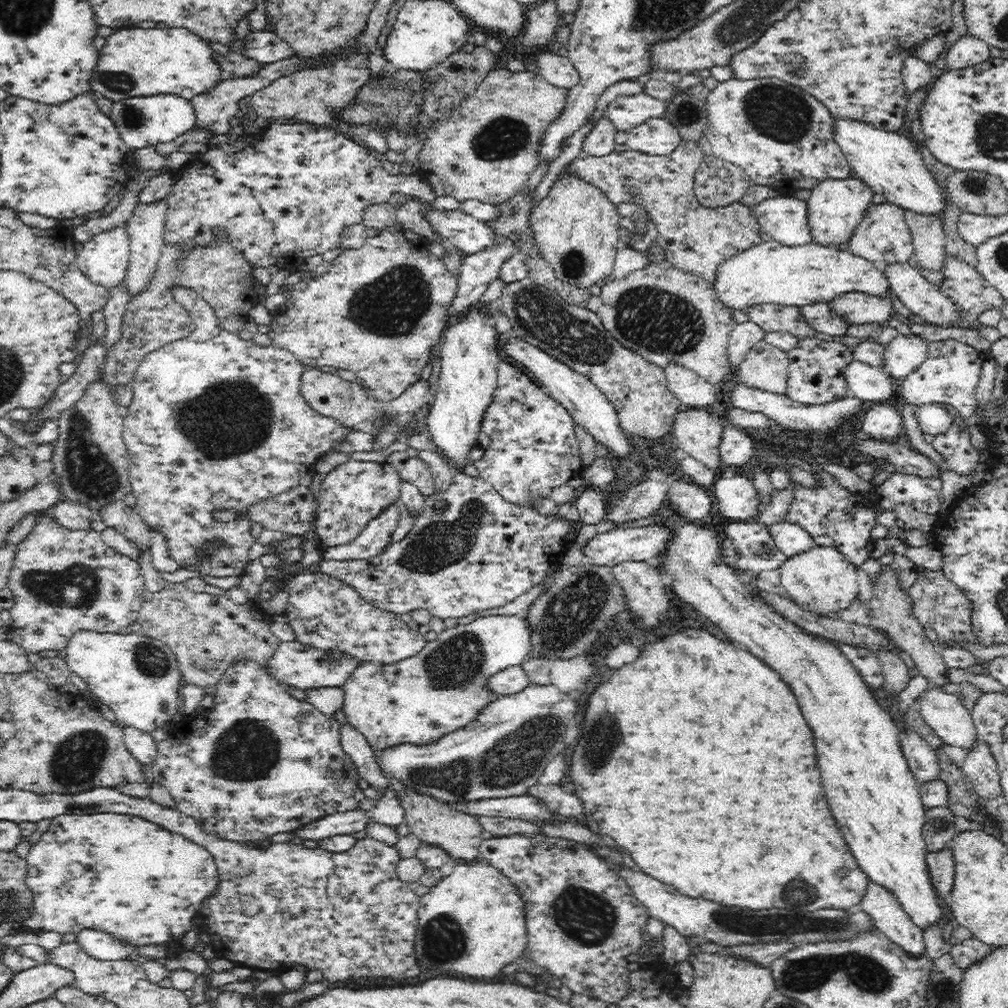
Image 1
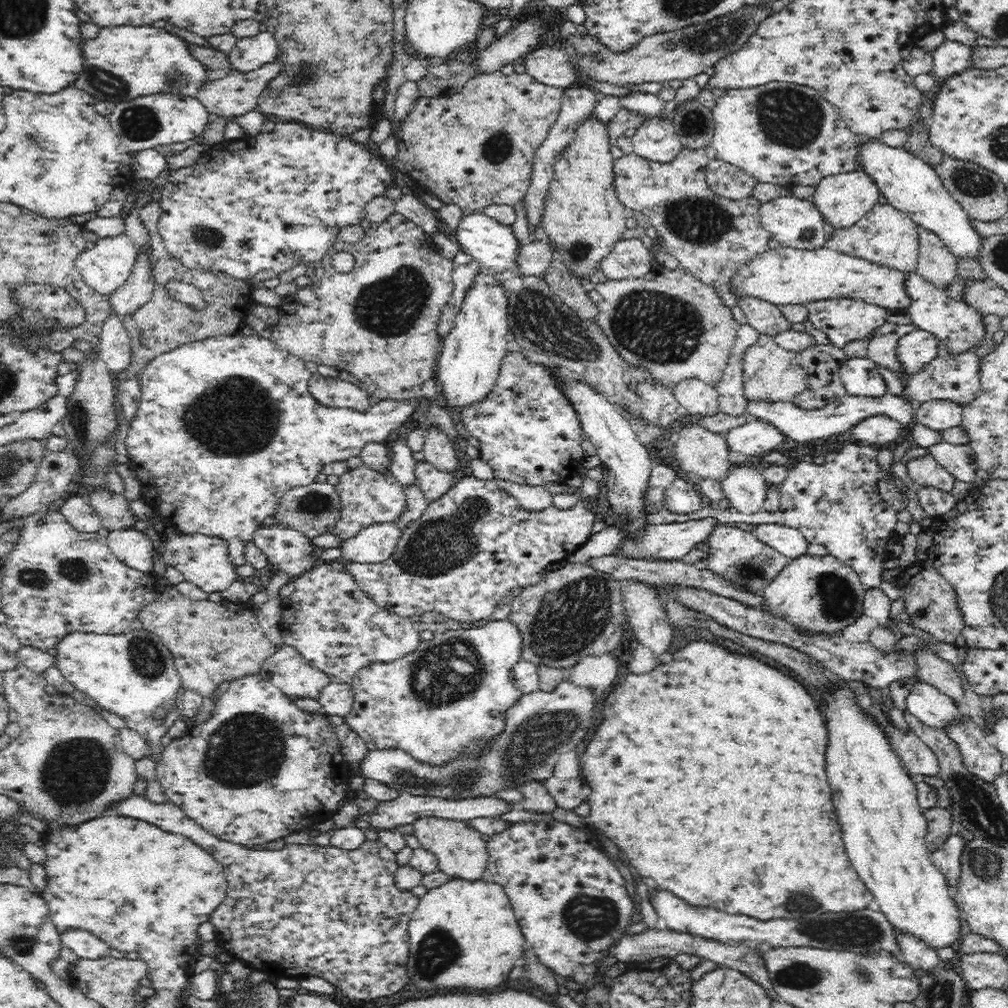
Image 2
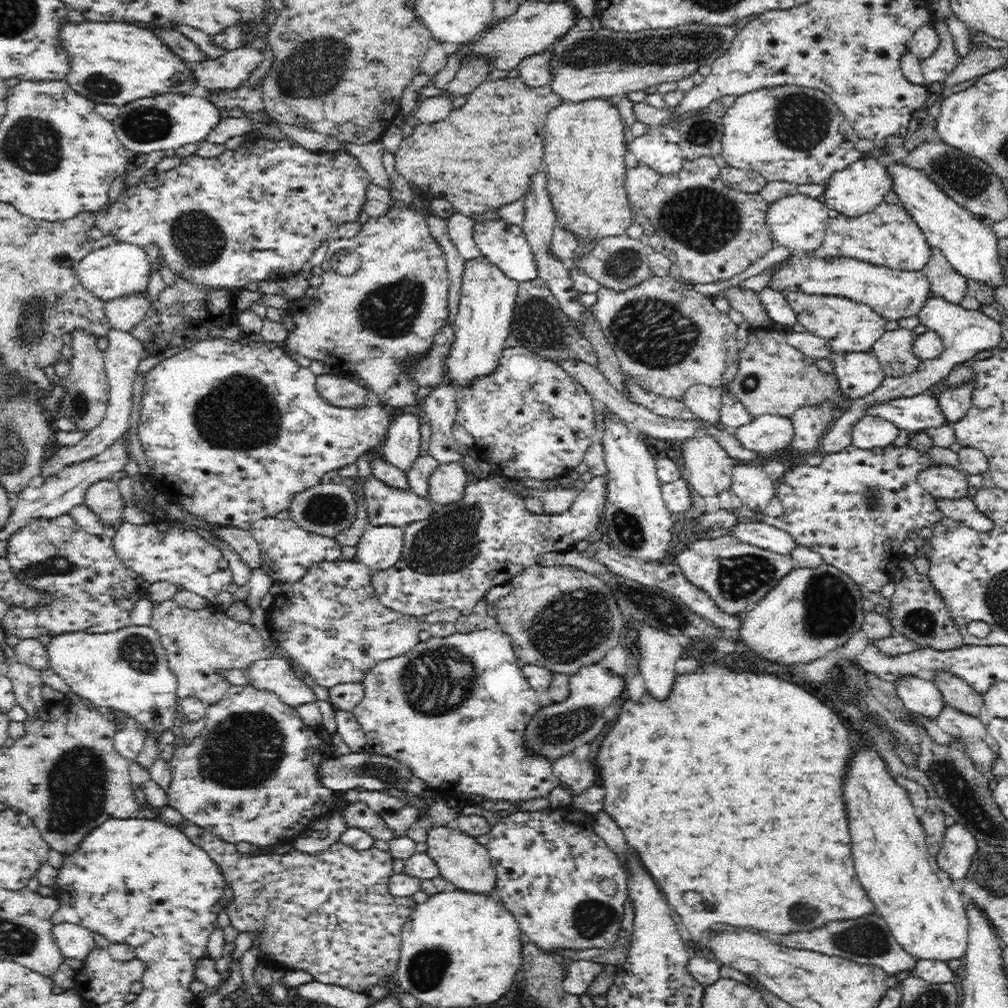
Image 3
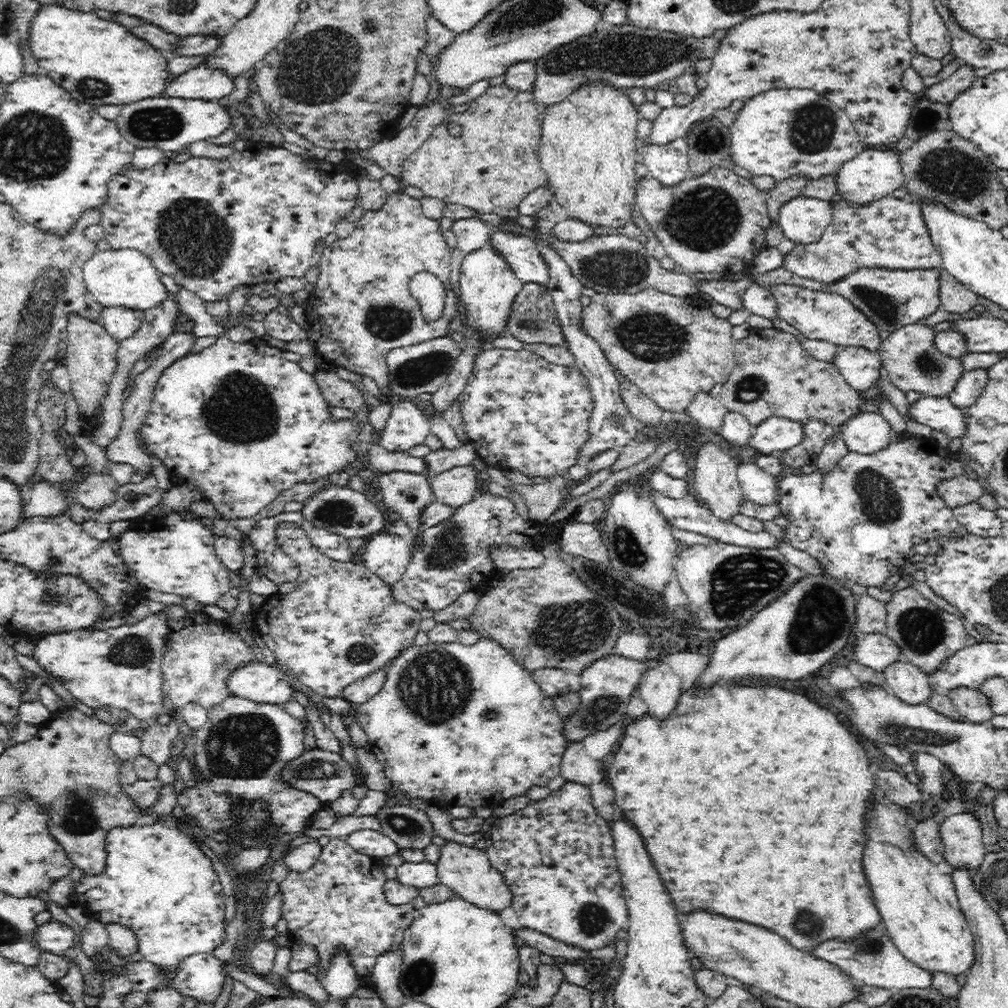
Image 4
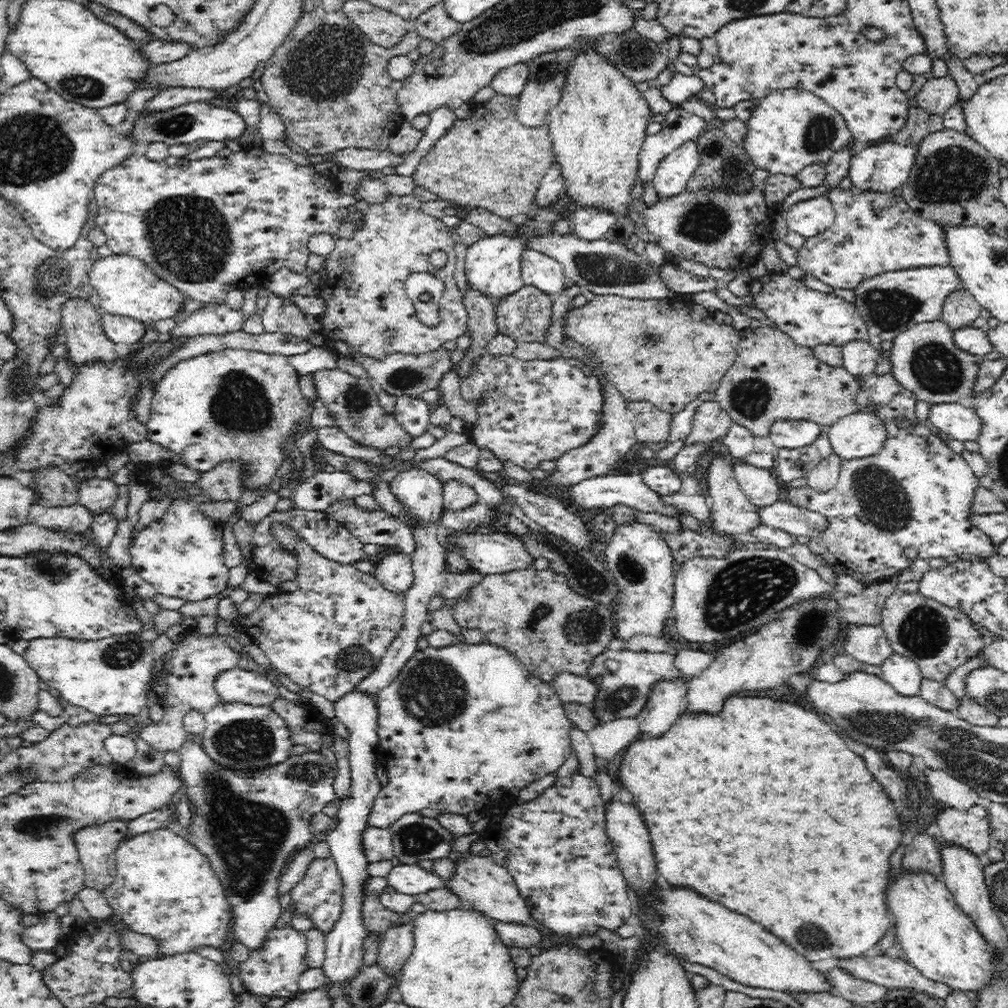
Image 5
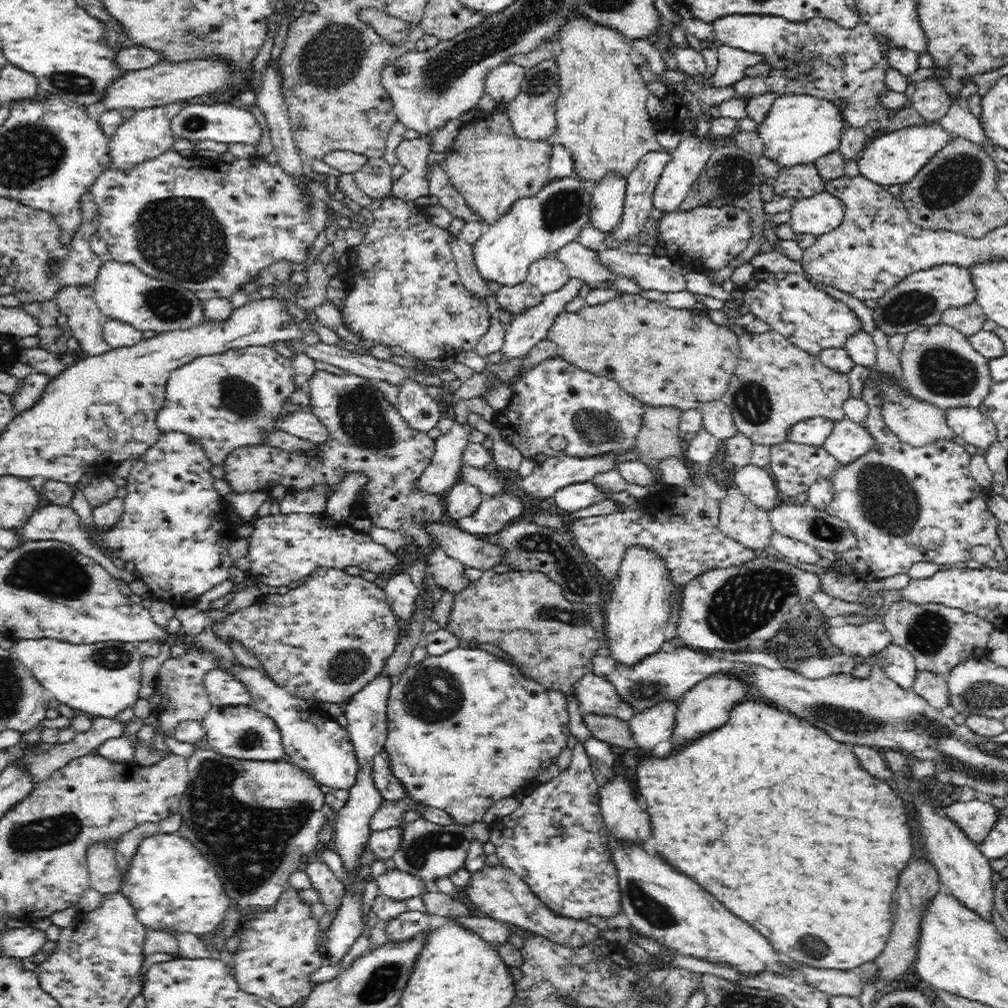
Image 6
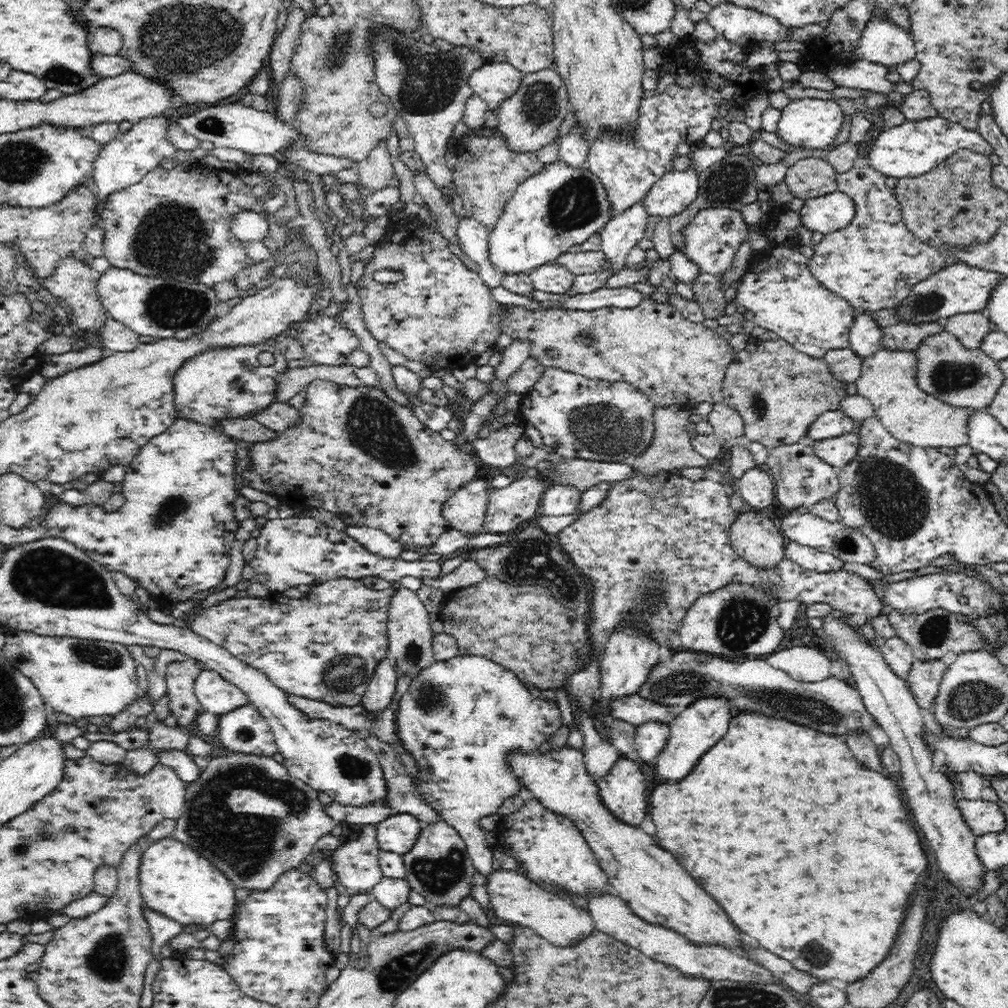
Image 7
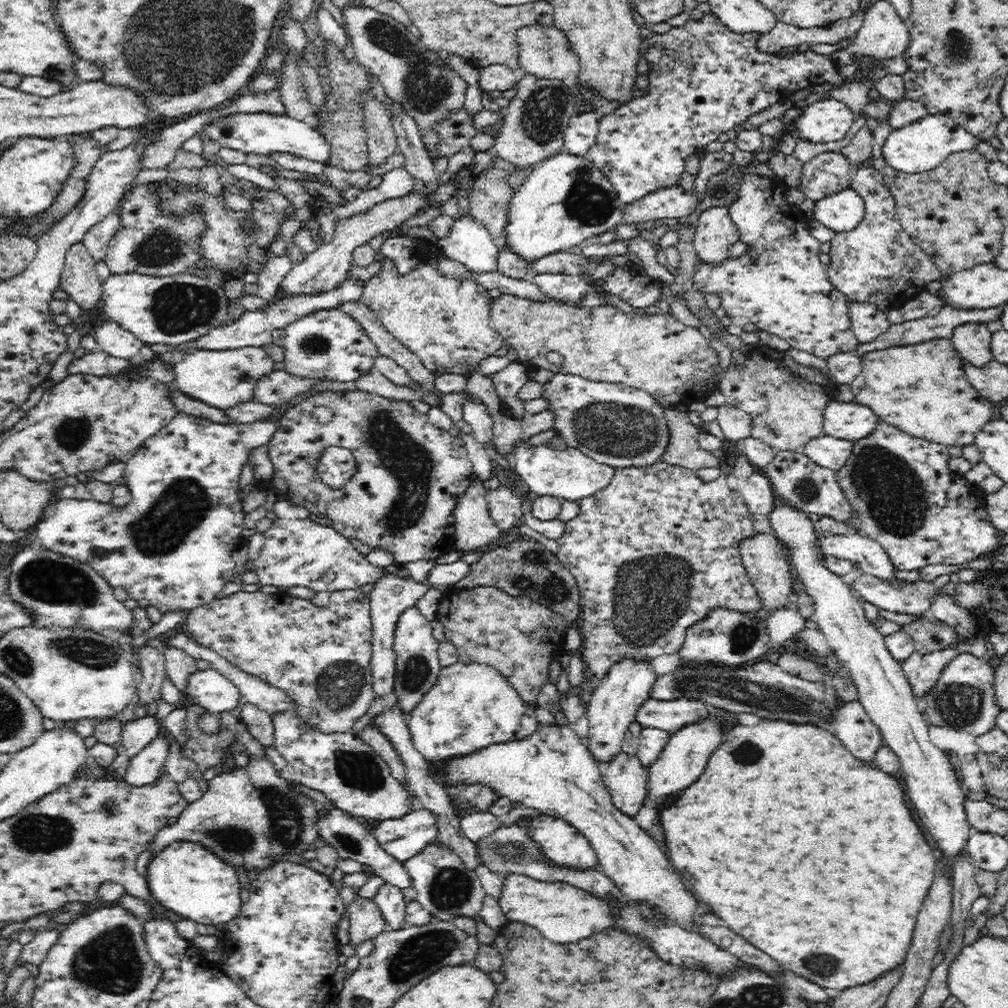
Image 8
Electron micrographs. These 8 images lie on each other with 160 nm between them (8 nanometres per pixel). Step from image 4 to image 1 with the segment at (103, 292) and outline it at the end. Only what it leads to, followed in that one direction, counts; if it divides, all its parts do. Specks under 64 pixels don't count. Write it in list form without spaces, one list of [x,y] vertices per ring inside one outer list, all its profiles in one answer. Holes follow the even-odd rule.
[[[124,226],[105,230],[76,249],[77,268],[102,287],[116,287],[127,274],[130,258]]]

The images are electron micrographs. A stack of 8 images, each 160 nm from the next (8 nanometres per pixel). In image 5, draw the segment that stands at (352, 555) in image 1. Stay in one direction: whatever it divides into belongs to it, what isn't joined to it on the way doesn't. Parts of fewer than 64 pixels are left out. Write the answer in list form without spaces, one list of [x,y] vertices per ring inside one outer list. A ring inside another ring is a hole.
[[[400,549],[399,552],[388,552],[386,556],[377,558],[374,563],[372,574],[382,583],[382,586],[398,593],[406,593],[413,580],[411,554]]]

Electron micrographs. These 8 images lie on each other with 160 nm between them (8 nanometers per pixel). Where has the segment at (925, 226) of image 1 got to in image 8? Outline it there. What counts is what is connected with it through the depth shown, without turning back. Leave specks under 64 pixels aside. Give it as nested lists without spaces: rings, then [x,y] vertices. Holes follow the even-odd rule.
[[[966,322],[952,328],[950,342],[962,358],[974,366],[982,366],[993,359],[990,351],[992,334],[986,322]]]

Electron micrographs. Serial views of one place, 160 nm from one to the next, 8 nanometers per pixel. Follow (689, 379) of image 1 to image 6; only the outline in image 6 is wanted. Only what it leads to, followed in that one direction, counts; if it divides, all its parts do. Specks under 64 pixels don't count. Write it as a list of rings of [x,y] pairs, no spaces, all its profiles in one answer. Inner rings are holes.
[[[722,401],[704,402],[699,410],[702,414],[702,429],[718,440],[726,440],[738,431],[728,408]]]

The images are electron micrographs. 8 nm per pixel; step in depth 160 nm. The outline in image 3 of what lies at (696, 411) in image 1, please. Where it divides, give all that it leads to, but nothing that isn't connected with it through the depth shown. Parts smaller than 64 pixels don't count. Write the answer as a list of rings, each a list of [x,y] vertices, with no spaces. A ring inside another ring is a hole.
[[[710,435],[701,438],[690,436],[680,441],[684,458],[682,475],[698,494],[702,497],[713,496],[730,489],[736,460],[724,451],[716,438]]]

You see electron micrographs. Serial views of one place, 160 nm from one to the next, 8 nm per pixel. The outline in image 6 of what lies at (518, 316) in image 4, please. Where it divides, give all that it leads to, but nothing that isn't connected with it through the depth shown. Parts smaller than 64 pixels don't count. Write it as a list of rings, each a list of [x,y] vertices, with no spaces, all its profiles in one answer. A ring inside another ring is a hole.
[[[524,281],[514,288],[500,288],[493,298],[498,304],[499,310],[506,310],[508,316],[518,318],[526,310],[537,306],[544,300],[544,295],[540,293],[533,285]]]

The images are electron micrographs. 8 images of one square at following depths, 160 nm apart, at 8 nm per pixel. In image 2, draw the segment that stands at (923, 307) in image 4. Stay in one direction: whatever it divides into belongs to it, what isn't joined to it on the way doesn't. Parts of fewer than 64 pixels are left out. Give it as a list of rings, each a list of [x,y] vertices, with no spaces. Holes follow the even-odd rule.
[[[780,244],[776,248],[767,247],[766,250],[762,251],[762,254],[756,254],[754,258],[740,262],[732,271],[730,281],[725,288],[728,289],[731,297],[735,298],[735,301],[741,301],[744,298],[756,298],[780,307],[790,304],[807,306],[827,299],[856,298],[885,307],[890,310],[890,313],[893,313],[906,312],[908,306],[908,299],[903,289],[903,275],[900,270],[844,254],[842,251],[836,251],[826,245],[806,250]]]

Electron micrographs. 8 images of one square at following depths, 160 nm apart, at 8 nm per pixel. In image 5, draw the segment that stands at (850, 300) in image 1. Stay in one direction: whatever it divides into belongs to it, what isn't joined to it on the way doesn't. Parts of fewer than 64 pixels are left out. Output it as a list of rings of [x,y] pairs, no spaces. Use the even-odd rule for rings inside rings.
[[[773,274],[754,279],[750,284],[758,307],[766,314],[776,328],[783,330],[796,343],[814,347],[818,344],[832,344],[841,348],[850,342],[870,342],[868,322],[855,310],[852,303],[835,296],[832,292],[821,292],[794,279],[789,274]]]

